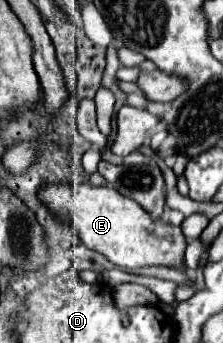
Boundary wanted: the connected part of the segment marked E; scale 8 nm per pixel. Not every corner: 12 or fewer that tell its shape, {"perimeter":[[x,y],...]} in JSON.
{"perimeter":[[109,186],[41,200],[115,266],[185,272],[179,226]]}

